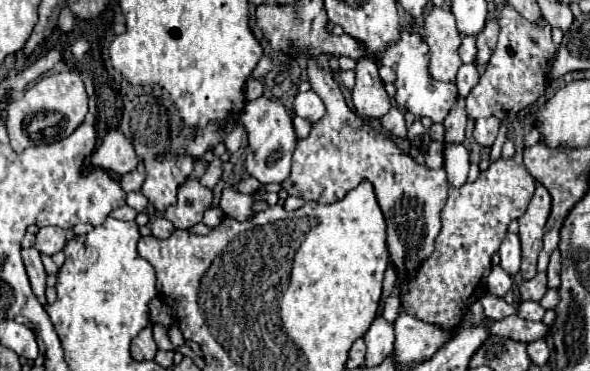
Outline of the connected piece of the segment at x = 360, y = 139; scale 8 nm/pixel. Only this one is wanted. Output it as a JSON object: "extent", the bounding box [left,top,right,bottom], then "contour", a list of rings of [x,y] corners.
{"extent":[282,56,448,272],"contour":[[[308,56],[308,82],[312,90],[324,100],[326,114],[312,126],[306,140],[298,140],[292,158],[292,172],[282,188],[290,196],[332,204],[362,180],[374,186],[376,200],[388,224],[388,252],[390,260],[400,272],[414,272],[418,264],[434,250],[434,238],[440,232],[440,210],[448,200],[448,176],[444,166],[440,170],[426,168],[404,152],[394,140],[372,128],[344,102],[342,90],[330,70],[322,70],[316,56]]]}

